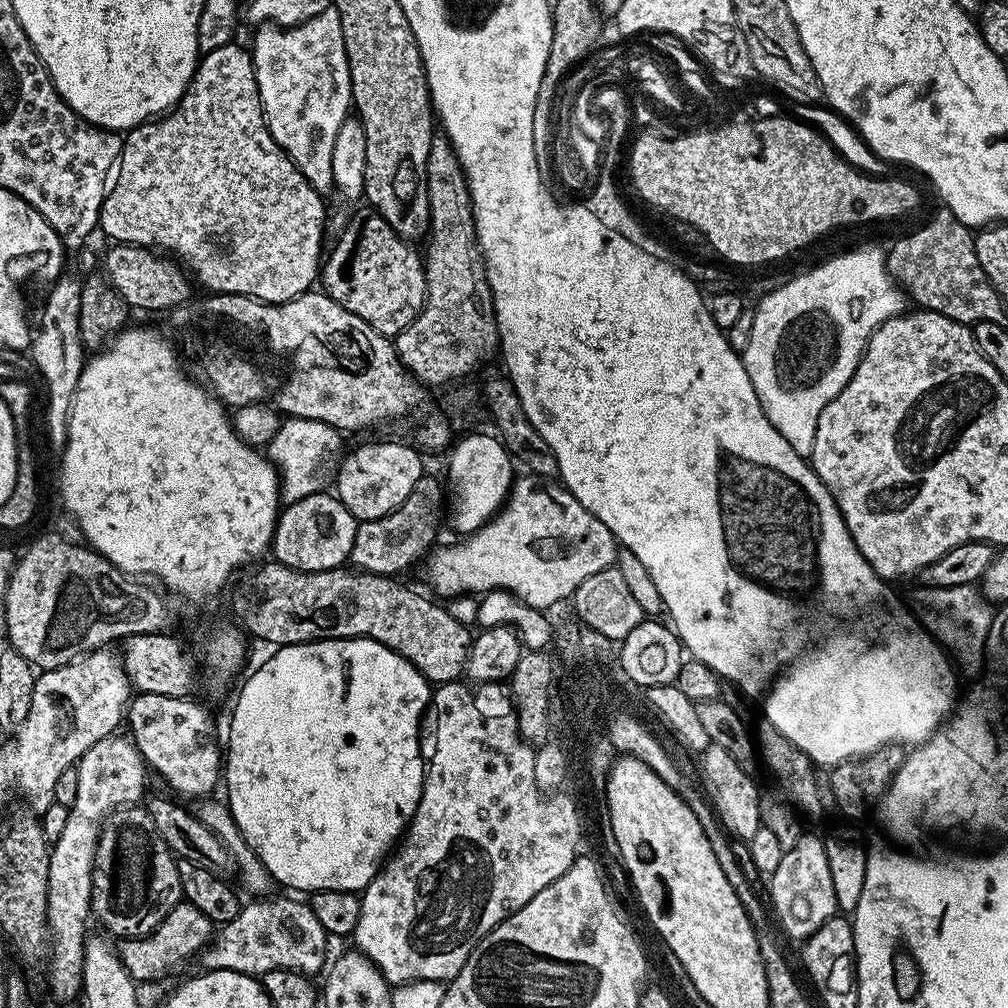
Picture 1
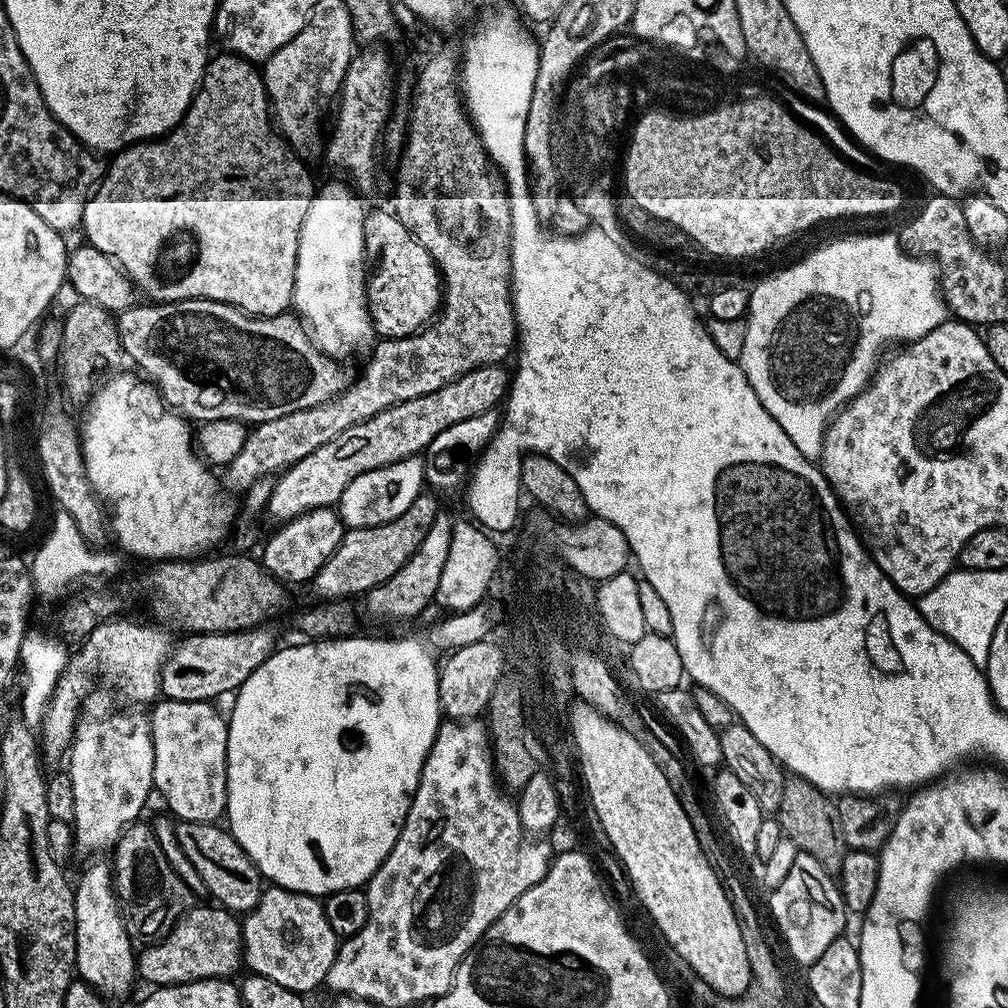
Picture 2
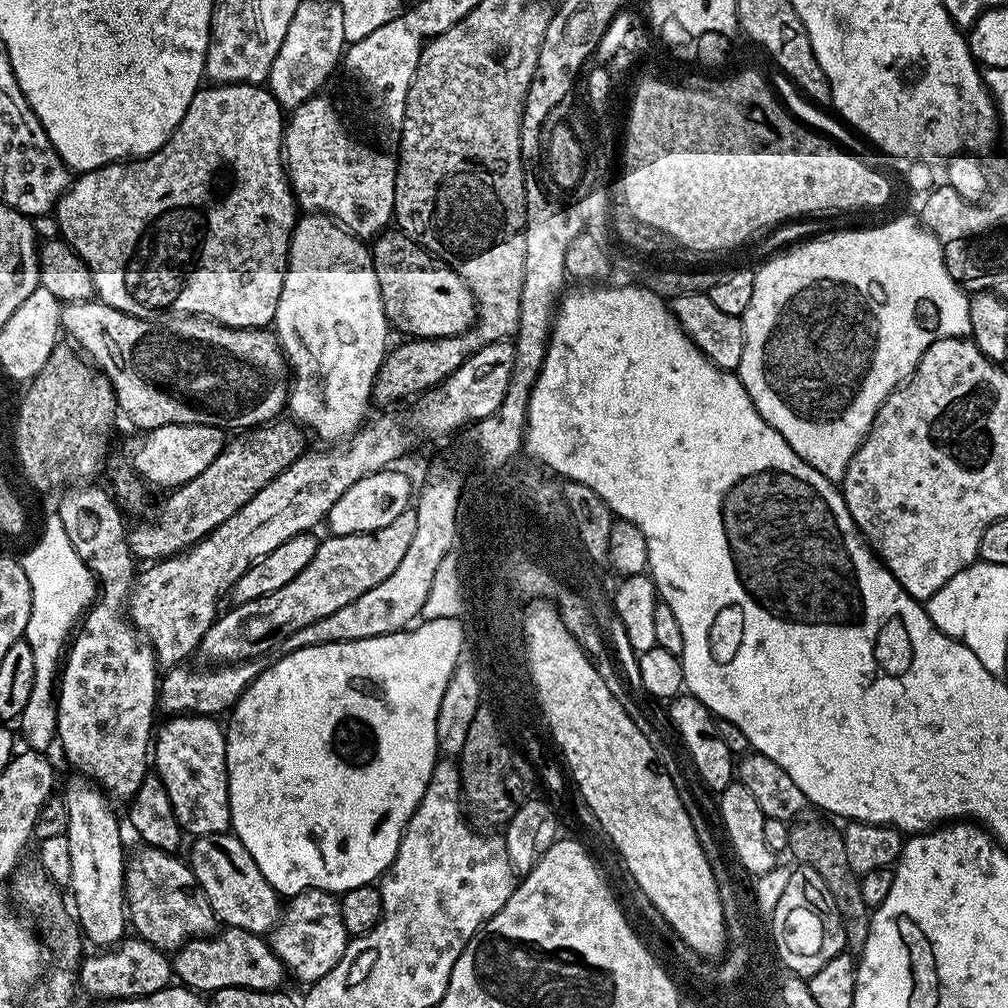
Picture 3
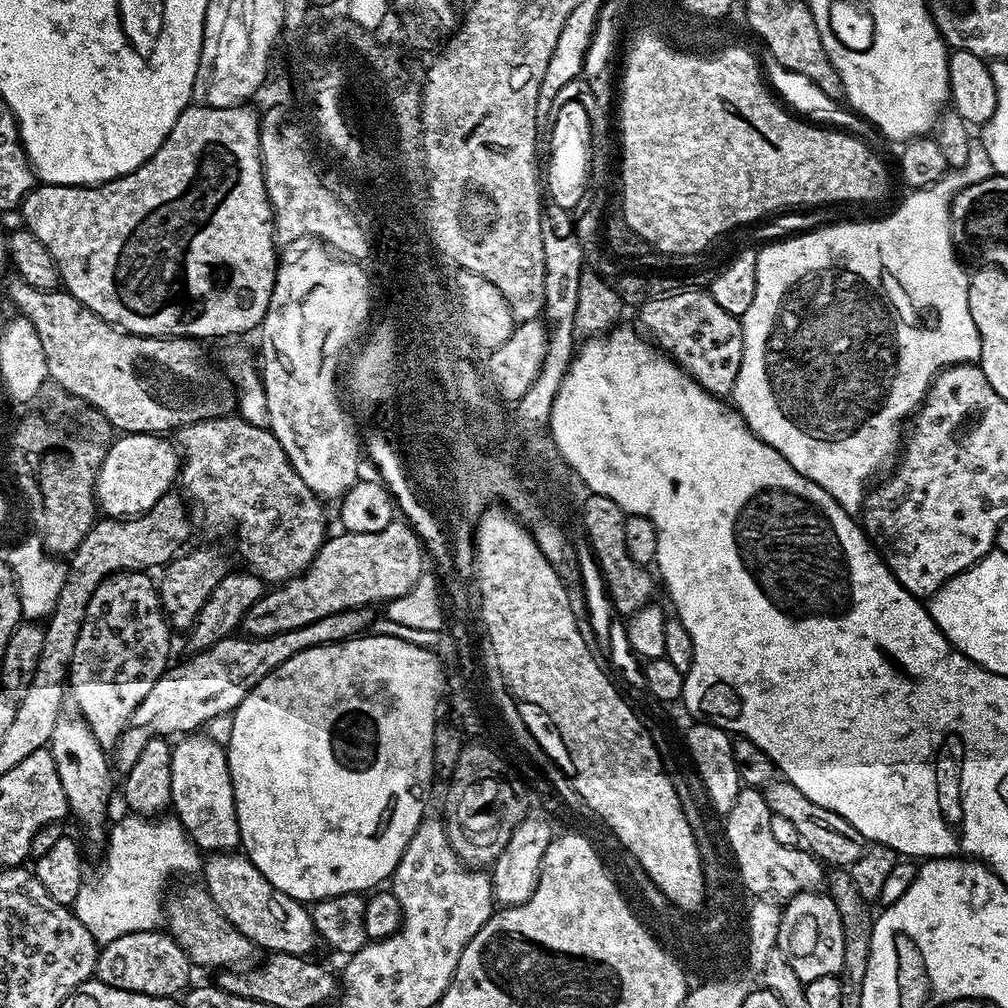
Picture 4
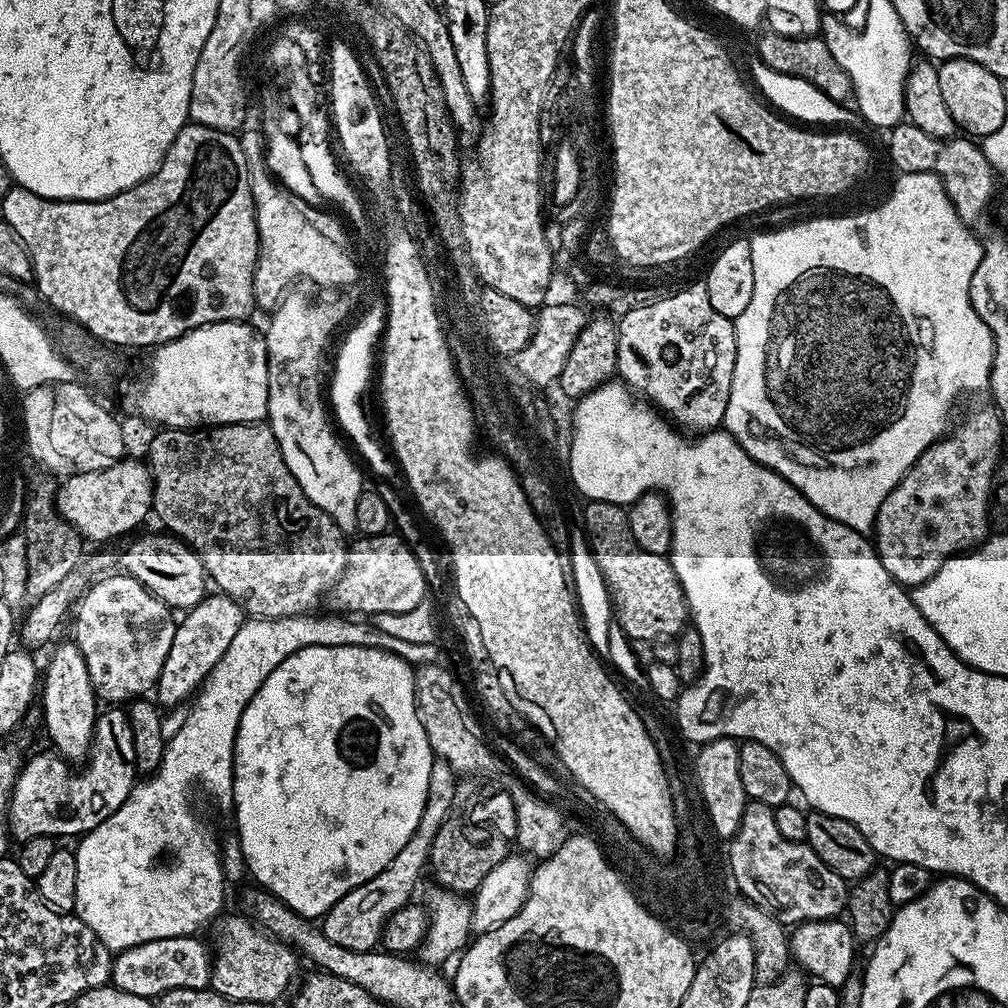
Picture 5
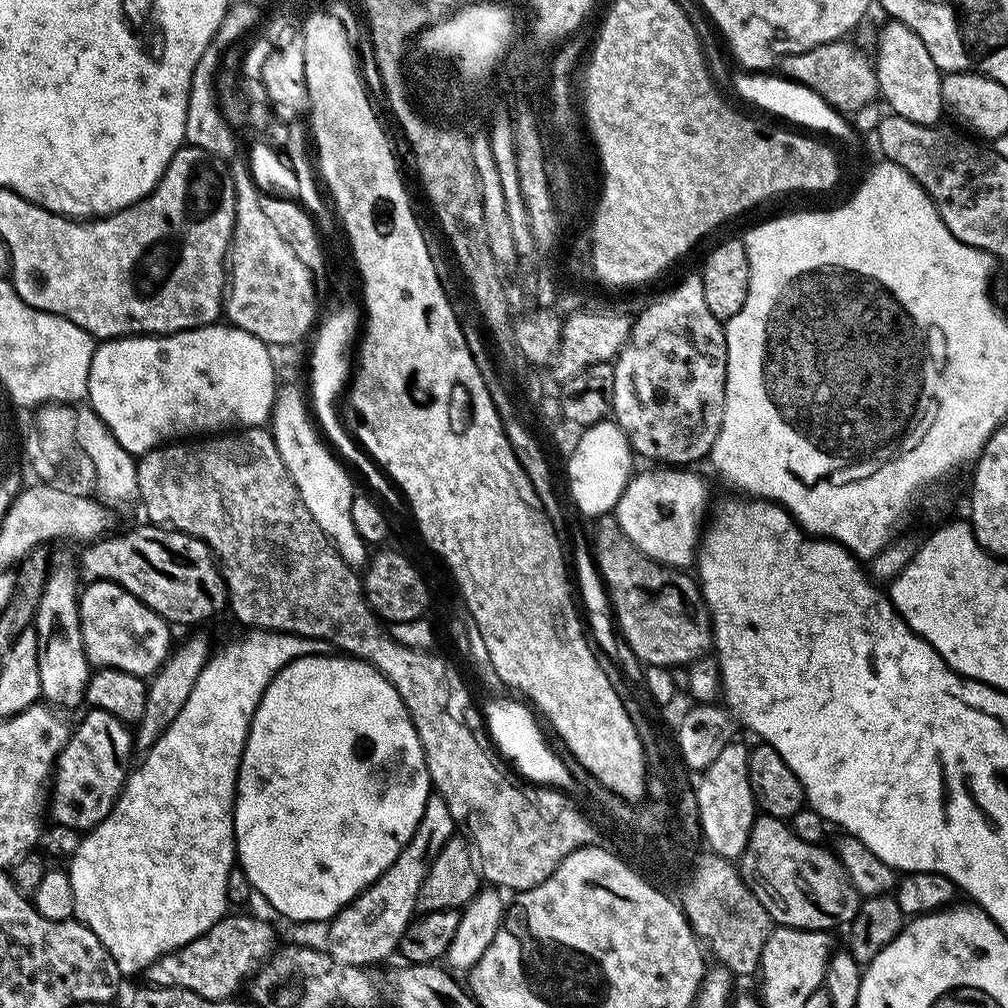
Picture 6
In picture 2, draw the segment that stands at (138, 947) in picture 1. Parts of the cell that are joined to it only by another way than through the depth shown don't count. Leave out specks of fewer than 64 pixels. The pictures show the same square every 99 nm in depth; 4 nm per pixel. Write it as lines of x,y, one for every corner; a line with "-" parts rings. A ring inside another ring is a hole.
193,906
178,918
176,925
161,940
149,944
138,956
138,976
141,981
149,980
152,986
169,984
189,984
199,980
226,980
235,977
235,972
242,968
244,939
240,933
241,921
228,909
219,906
199,908

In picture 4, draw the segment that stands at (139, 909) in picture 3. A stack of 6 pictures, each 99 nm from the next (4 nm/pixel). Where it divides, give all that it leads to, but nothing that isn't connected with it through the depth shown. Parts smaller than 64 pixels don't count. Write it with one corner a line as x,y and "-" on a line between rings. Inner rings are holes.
199,883
184,888
180,896
166,904
166,931
184,948
184,953
197,969
228,970
233,966
248,966
253,963
252,955
258,948
226,920
226,914
218,910
214,898
210,898
207,888

